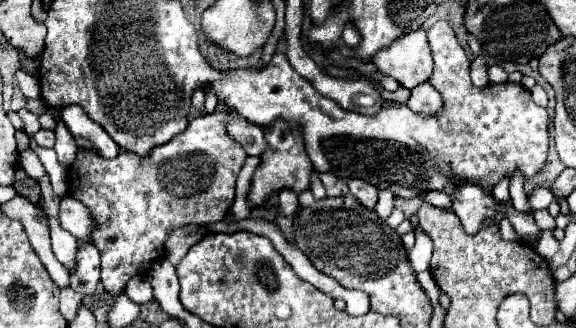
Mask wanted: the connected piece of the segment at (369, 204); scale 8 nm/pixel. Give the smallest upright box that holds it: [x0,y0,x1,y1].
[348,178,378,208]

